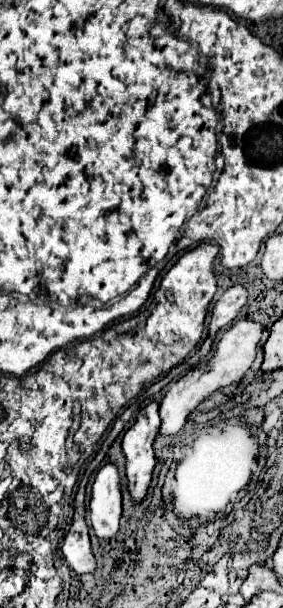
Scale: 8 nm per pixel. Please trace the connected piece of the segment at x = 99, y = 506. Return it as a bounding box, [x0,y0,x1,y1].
[90,462,122,538]

